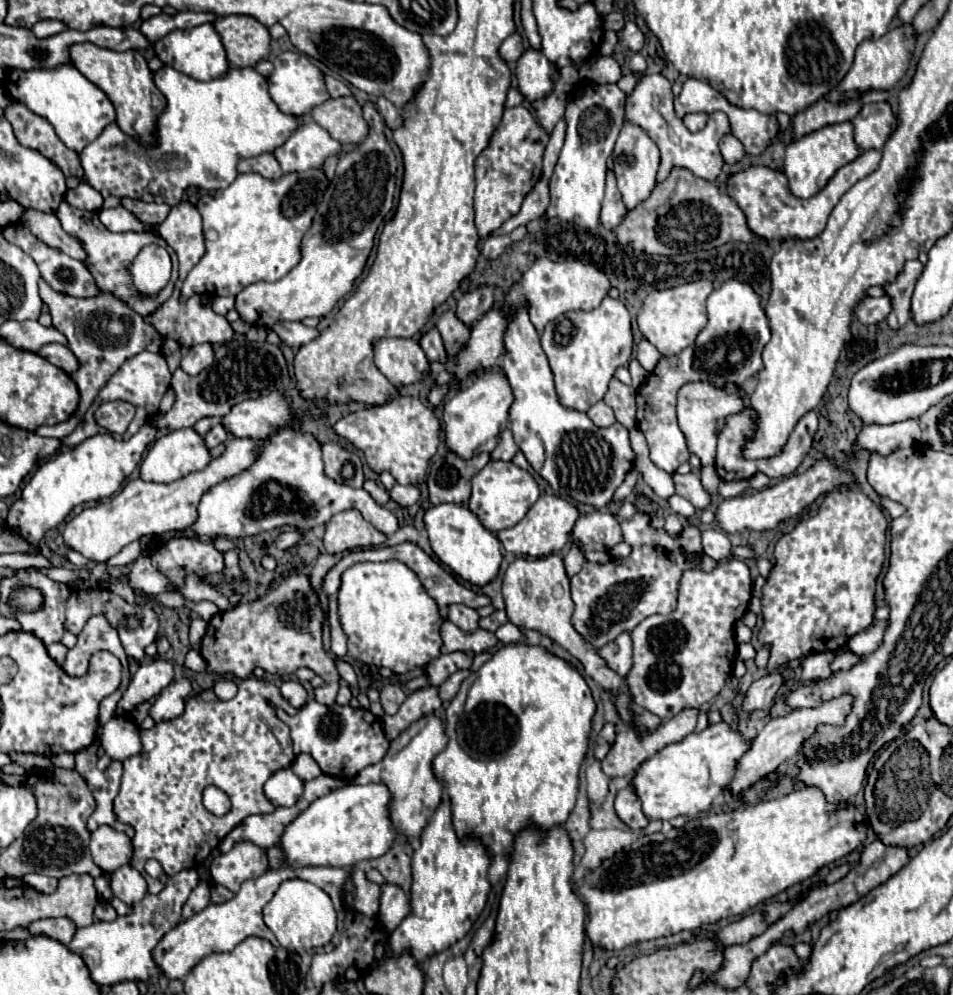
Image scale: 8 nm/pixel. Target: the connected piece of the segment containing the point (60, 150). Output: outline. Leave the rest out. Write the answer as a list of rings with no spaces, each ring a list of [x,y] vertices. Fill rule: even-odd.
[[[10,103],[4,109],[4,117],[14,127],[14,135],[20,145],[40,151],[62,169],[64,177],[78,177],[80,181],[84,181],[84,169],[80,165],[78,153],[68,149],[56,137],[56,131],[44,117],[38,117],[22,103]]]

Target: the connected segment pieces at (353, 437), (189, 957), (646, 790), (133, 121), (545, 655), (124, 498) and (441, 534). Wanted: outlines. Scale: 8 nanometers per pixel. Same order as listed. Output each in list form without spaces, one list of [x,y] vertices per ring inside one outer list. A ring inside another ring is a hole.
[[[402,395],[394,397],[386,405],[364,407],[342,417],[334,425],[334,431],[344,439],[348,439],[356,449],[364,451],[372,471],[376,473],[388,471],[402,485],[426,479],[428,463],[432,455],[438,451],[438,445],[442,441],[440,439],[442,423],[434,415],[434,411],[428,409],[420,399]]]
[[[284,867],[284,869],[268,869],[264,875],[256,877],[256,879],[248,879],[244,881],[242,889],[226,903],[210,903],[206,909],[202,909],[200,913],[192,915],[190,919],[178,923],[172,931],[168,931],[160,943],[156,945],[156,949],[152,951],[154,963],[156,967],[162,971],[162,975],[166,979],[184,979],[186,973],[206,955],[210,953],[218,953],[218,951],[232,951],[240,941],[244,941],[246,937],[262,937],[268,939],[274,947],[280,947],[280,943],[276,941],[276,937],[272,937],[272,931],[264,925],[262,919],[262,909],[264,905],[272,899],[272,893],[276,893],[276,889],[280,887],[282,881],[288,879],[304,879],[310,881],[314,885],[318,885],[322,891],[326,891],[334,903],[337,912],[338,928],[343,927],[345,918],[344,902],[344,881],[346,881],[348,873],[344,869],[338,867]]]
[[[720,721],[660,749],[660,753],[640,765],[632,779],[646,817],[666,821],[678,815],[694,817],[696,813],[710,809],[712,801],[730,787],[736,775],[736,763],[746,751],[750,751],[750,747],[752,741],[744,739],[734,725]]]
[[[90,41],[70,45],[70,59],[84,77],[88,77],[94,85],[98,85],[108,95],[108,99],[112,101],[112,105],[116,109],[118,127],[128,135],[140,135],[142,143],[152,143],[152,133],[154,133],[154,125],[156,125],[154,111],[156,110],[156,114],[158,114],[158,110],[162,110],[164,99],[152,81],[152,71],[148,69],[146,59],[138,51],[118,53],[112,49],[98,47]],[[156,98],[161,100],[161,104],[157,107],[153,106],[153,100]]]
[[[506,645],[498,649],[498,653],[494,653],[494,657],[486,661],[478,673],[480,677],[476,681],[476,675],[464,679],[458,695],[446,709],[446,731],[450,743],[434,759],[434,771],[444,781],[448,791],[456,833],[474,833],[484,841],[490,855],[508,855],[516,833],[528,821],[548,829],[552,825],[564,823],[574,809],[578,795],[578,773],[588,753],[588,737],[592,729],[592,717],[596,713],[596,703],[588,683],[578,673],[578,669],[570,661],[556,657],[540,645]]]
[[[228,439],[226,451],[212,459],[210,465],[198,473],[190,473],[174,483],[146,483],[142,479],[128,481],[128,485],[108,501],[100,501],[96,507],[84,509],[80,515],[70,519],[64,529],[64,543],[74,551],[82,553],[90,561],[106,563],[110,557],[122,551],[132,541],[138,541],[144,535],[164,535],[168,531],[184,531],[192,527],[198,519],[198,503],[204,493],[214,485],[240,475],[250,465],[256,463],[268,439]]]
[[[458,503],[432,505],[424,513],[424,525],[428,529],[432,551],[458,577],[478,587],[490,583],[496,577],[502,561],[502,545],[496,533],[486,529],[478,519],[478,515],[474,515],[466,505],[458,505]]]

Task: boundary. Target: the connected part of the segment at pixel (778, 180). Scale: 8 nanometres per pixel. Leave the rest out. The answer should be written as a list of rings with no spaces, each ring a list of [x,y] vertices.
[[[870,149],[864,151],[858,159],[852,163],[840,167],[836,175],[828,181],[828,185],[814,197],[810,199],[798,199],[788,191],[788,181],[786,175],[780,171],[772,171],[766,167],[750,167],[746,171],[740,171],[730,177],[728,181],[728,195],[740,205],[744,211],[750,229],[762,237],[762,239],[812,239],[820,235],[826,227],[826,221],[832,213],[832,209],[838,205],[840,197],[860,179],[870,175],[872,171],[878,169],[882,159],[882,151]]]

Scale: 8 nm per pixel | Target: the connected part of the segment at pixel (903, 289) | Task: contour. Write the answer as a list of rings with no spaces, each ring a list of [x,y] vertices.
[[[918,259],[908,261],[908,265],[904,265],[904,273],[900,273],[900,277],[896,277],[894,283],[888,283],[884,287],[892,299],[892,313],[888,315],[886,321],[894,331],[902,329],[910,321],[910,297],[922,271],[924,265]]]

